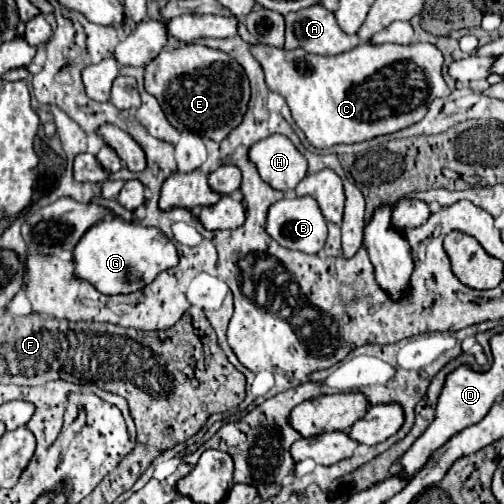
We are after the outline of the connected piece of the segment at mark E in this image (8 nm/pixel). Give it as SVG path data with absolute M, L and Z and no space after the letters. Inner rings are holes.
M182 45L172 51L160 51L146 67L144 87L158 99L172 127L212 141L222 141L242 121L250 99L248 77L240 63L204 45Z

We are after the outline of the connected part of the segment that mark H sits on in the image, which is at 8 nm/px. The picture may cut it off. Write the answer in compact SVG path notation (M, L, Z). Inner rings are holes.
M272 135L254 143L248 151L260 177L278 191L292 191L308 171L306 159L284 135Z

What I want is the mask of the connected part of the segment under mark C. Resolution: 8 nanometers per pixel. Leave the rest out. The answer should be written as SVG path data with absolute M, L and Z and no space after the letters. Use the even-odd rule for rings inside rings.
M364 43L358 45L356 49L350 49L334 57L312 55L300 47L286 51L268 45L254 45L252 55L264 69L268 89L280 93L286 99L296 125L304 131L306 139L316 149L326 149L338 143L360 143L374 139L378 135L388 135L406 129L418 123L426 115L428 105L434 99L450 95L450 89L442 77L442 65L444 65L442 53L438 51L438 47L430 43L414 43L414 45Z

